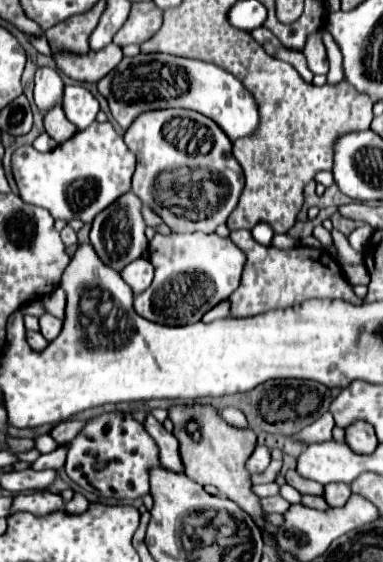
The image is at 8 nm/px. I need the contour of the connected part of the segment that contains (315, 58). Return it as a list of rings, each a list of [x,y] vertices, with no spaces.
[[[317,29],[317,33],[311,33],[307,37],[307,43],[303,47],[303,55],[307,59],[309,69],[319,75],[319,73],[327,73],[329,71],[329,61],[327,61],[327,51],[323,45],[323,31],[325,29]]]

